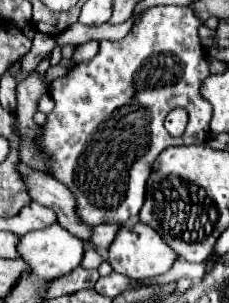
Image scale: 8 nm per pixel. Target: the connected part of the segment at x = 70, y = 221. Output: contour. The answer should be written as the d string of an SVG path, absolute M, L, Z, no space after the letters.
M19 163L17 171L19 171L31 199L53 209L57 213L57 223L87 243L91 237L91 229L77 221L75 199L71 193L67 193L67 187L59 185L51 175L37 171L25 163Z

